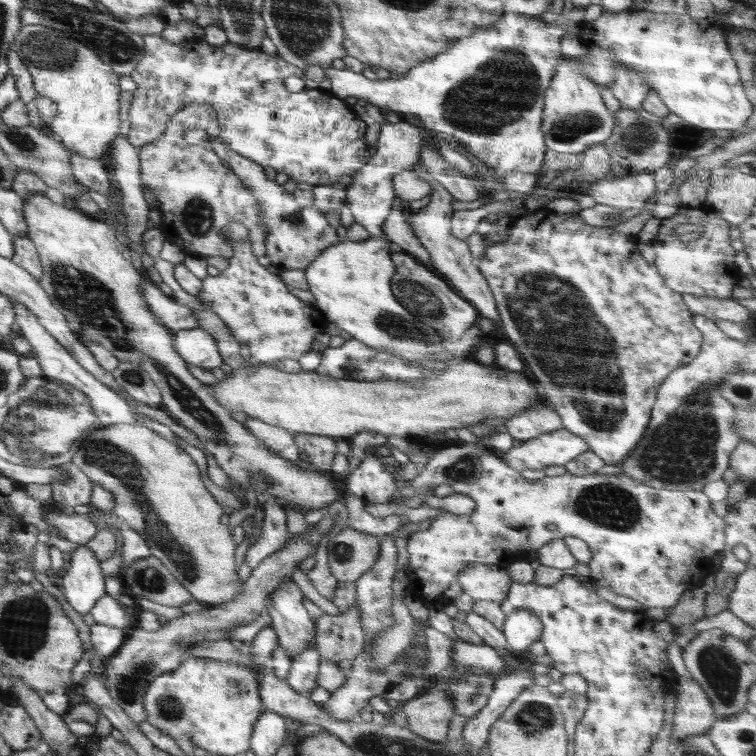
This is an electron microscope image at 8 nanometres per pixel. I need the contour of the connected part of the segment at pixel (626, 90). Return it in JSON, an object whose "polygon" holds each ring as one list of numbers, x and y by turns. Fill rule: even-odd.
{"polygon":[[618,68,616,74,618,76,616,76,616,82,612,84,611,91,616,100,621,102,621,108,632,110,641,108,646,94,650,92,648,84,644,84,638,76,628,74,628,70,622,70,622,68]]}

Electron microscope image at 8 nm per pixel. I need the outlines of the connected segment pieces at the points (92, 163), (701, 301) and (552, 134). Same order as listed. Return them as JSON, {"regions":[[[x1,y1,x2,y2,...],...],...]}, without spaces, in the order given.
{"regions":[[[74,151,69,152,69,157,76,181,100,194,109,195,111,176,100,159,86,158]],[[693,294,682,295,684,304,694,315,702,315,709,319,730,320,741,323,748,319,748,308,736,303,731,298,695,297]],[[561,54,550,86,545,92,544,106,541,114,541,133,547,150,580,155,593,144,604,143,612,134,615,118,606,109,600,96,600,88,580,74,574,64,574,56,566,58]]]}

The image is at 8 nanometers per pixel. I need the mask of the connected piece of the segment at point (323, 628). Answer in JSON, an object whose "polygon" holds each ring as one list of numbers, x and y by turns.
{"polygon":[[357,600,345,613,317,617,315,621,315,643,319,660,326,658,337,664,338,661,351,662,362,652,365,643,359,619]]}

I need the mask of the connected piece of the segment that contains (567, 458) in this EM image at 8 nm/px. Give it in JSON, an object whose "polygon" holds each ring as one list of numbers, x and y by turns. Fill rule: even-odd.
{"polygon":[[561,429,510,448,506,454,502,454,501,460,518,472,526,468,545,470,552,464,565,465,588,450,588,444,580,436]]}

